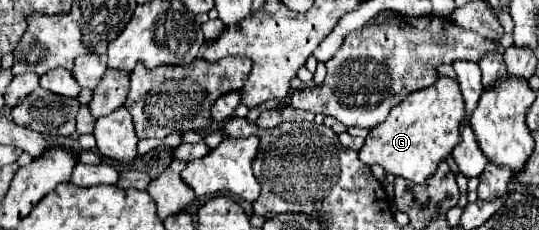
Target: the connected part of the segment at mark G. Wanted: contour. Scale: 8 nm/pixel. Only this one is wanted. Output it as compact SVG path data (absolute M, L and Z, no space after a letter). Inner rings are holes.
M439 76L433 86L409 94L405 102L391 110L389 118L381 126L369 130L369 136L359 150L359 158L365 162L365 166L379 164L393 176L423 184L429 176L433 176L437 164L445 160L459 142L459 124L463 116L465 102L459 84L449 76Z

